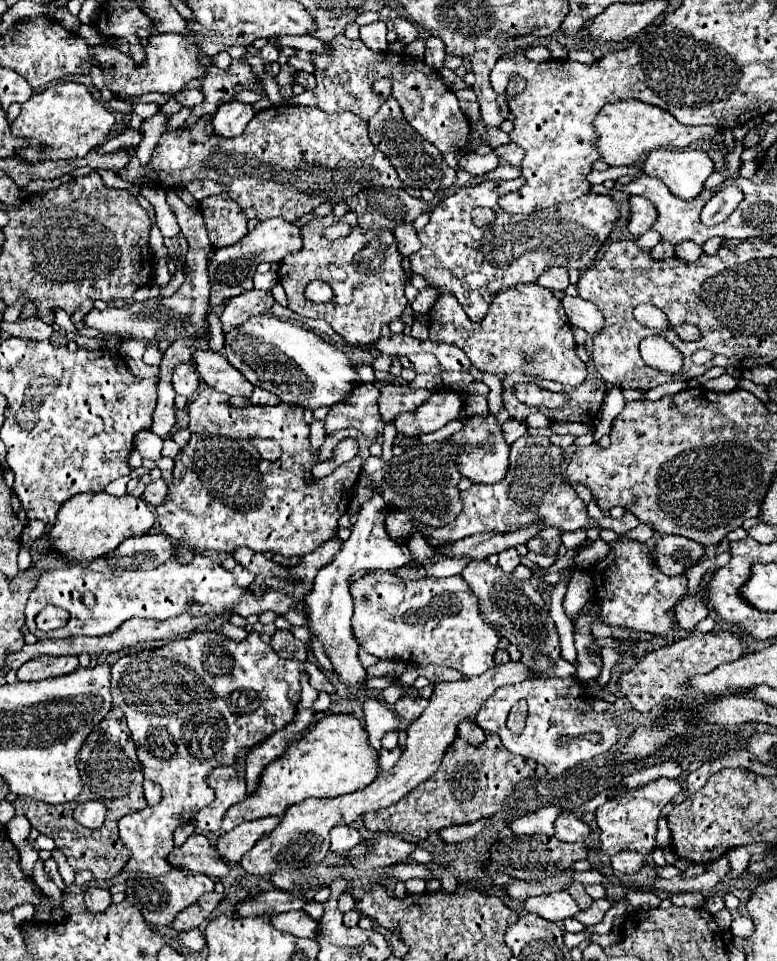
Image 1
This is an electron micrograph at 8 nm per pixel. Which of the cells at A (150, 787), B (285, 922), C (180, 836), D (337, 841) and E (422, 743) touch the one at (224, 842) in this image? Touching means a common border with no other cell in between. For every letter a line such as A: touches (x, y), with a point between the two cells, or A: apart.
A: apart
B: apart
C: apart
D: apart
E: touches (260, 839)

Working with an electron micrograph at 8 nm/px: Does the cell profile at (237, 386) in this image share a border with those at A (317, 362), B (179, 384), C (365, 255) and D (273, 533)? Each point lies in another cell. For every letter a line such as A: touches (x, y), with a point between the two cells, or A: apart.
A: touches (237, 370)
B: touches (197, 372)
C: apart
D: touches (216, 390)

